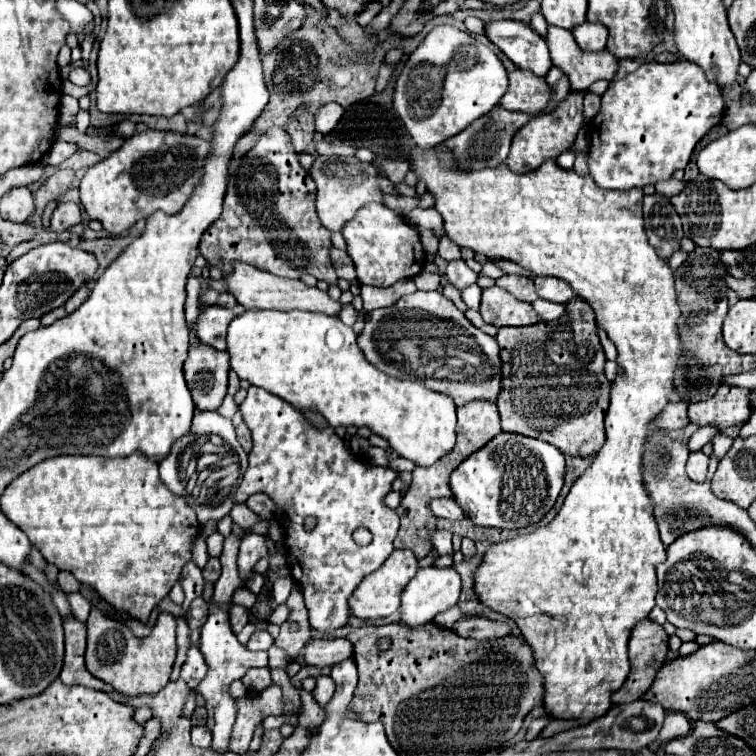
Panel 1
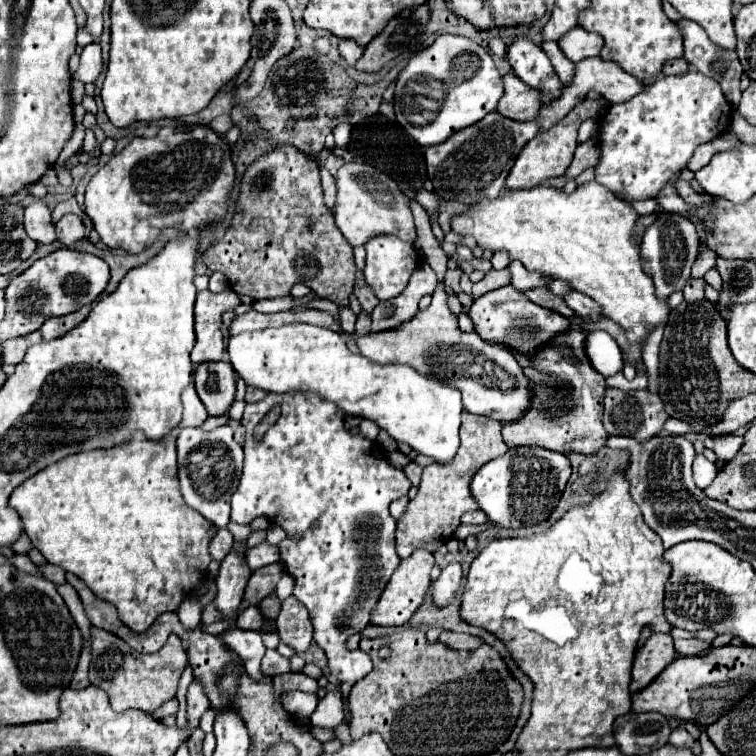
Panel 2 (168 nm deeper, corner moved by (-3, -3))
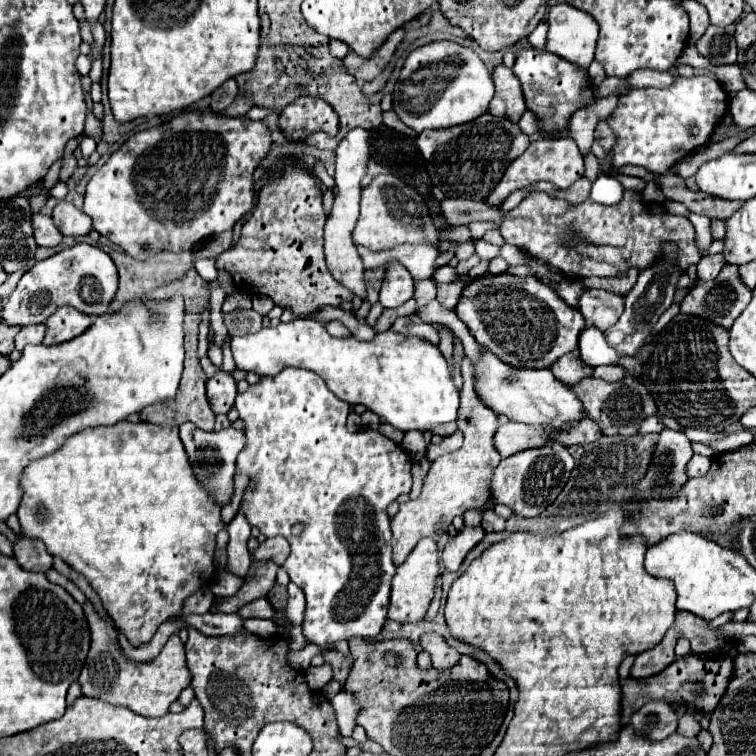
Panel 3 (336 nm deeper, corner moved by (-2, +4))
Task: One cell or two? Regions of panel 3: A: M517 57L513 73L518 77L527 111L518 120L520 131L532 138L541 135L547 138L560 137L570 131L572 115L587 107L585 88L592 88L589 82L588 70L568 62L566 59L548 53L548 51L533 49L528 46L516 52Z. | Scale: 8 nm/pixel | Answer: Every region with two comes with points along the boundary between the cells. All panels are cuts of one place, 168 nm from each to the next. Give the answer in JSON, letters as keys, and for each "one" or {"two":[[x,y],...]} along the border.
{"A":{"two":[[527,111],[529,110],[537,119],[539,134]]}}

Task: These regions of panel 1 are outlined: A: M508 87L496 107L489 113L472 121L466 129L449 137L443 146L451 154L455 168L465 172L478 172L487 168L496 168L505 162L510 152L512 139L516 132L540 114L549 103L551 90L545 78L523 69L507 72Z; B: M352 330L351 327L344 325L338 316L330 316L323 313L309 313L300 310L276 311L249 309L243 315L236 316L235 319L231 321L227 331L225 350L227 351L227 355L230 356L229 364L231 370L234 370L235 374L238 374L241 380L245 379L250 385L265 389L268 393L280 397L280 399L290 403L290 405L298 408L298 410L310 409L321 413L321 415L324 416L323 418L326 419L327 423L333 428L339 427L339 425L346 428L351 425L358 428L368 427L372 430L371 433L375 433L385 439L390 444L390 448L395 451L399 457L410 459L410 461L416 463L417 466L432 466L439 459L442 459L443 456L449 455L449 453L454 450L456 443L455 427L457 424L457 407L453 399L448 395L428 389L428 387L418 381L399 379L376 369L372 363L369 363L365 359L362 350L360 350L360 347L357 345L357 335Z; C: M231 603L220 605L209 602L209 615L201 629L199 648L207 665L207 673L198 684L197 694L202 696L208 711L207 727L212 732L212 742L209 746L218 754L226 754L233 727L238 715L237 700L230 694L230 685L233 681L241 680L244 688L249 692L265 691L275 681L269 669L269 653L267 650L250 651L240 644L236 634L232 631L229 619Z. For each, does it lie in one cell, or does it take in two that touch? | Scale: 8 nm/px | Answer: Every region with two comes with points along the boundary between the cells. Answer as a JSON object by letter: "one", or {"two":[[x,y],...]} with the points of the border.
{"A":{"two":[[497,104],[508,110],[537,114]]},"B":"one","C":{"two":[[268,667],[251,667],[241,679]]}}

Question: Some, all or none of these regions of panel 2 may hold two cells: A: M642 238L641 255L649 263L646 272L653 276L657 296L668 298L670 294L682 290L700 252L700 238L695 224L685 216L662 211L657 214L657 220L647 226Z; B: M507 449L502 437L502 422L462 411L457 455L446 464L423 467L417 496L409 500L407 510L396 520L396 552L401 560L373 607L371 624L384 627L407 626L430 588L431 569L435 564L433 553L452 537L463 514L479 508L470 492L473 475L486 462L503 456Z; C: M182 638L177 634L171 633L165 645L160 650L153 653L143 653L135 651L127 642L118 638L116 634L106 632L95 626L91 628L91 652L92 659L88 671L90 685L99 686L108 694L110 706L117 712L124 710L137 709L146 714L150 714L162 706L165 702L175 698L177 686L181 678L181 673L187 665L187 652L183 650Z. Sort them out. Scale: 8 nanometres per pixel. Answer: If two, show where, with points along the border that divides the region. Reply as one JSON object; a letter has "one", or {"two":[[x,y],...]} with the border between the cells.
{"A":"one","B":{"two":[[432,553],[427,549],[417,547],[406,558],[401,559]]},"C":"one"}

